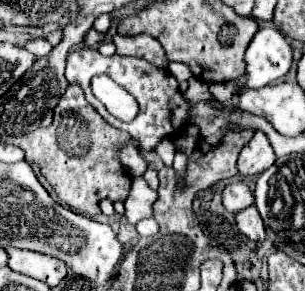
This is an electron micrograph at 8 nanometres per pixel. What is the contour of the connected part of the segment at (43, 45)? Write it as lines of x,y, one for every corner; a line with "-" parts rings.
30,37
22,47
28,49
28,51
32,51
36,57
44,57
52,49
52,45
46,39
42,39
42,37

